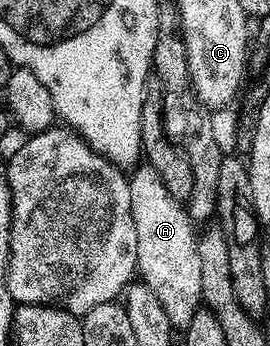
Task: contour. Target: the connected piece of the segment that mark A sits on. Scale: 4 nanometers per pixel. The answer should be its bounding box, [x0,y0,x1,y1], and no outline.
[128,162,202,330]

